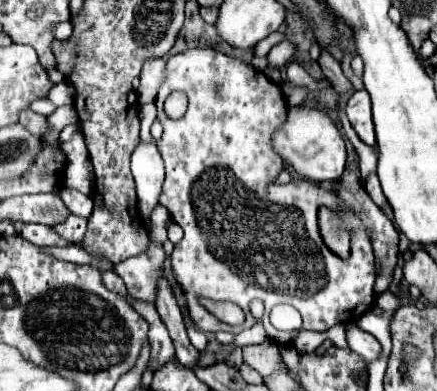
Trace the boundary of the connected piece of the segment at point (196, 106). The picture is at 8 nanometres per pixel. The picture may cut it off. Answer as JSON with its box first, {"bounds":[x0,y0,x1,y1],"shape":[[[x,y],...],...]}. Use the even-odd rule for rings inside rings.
{"bounds":[155,49,375,345],"shape":[[[187,49],[185,53],[177,53],[175,57],[167,59],[167,77],[157,93],[155,105],[159,111],[157,119],[163,123],[163,137],[157,141],[157,149],[165,163],[165,183],[159,203],[169,209],[173,221],[185,231],[185,237],[173,249],[171,267],[177,283],[183,289],[189,317],[199,331],[241,333],[243,329],[253,327],[257,319],[251,315],[249,303],[253,299],[261,299],[265,303],[261,323],[267,331],[267,339],[281,345],[293,345],[297,333],[281,333],[269,323],[267,315],[275,303],[291,303],[303,317],[303,329],[319,333],[331,329],[335,323],[357,323],[359,317],[373,309],[375,257],[365,225],[361,225],[355,211],[345,205],[335,191],[329,191],[309,179],[293,177],[287,185],[271,183],[281,171],[281,157],[273,151],[271,137],[273,131],[285,123],[287,113],[287,101],[279,85],[269,81],[263,71],[247,67],[239,59],[233,59],[221,51]],[[169,91],[185,91],[189,97],[187,113],[177,121],[169,119],[163,111],[163,101]],[[323,205],[341,217],[345,231],[351,235],[349,259],[341,259],[323,243],[317,223],[317,213]],[[199,295],[207,299],[233,301],[239,307],[245,307],[245,323],[239,327],[229,327],[217,321],[199,305]]]}

